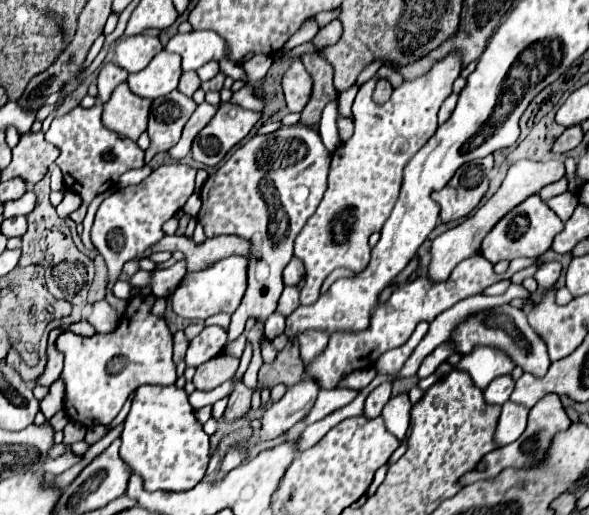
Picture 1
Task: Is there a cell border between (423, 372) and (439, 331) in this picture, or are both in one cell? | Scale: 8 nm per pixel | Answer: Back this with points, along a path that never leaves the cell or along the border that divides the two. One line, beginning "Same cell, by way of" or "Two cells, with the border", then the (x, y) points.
Two cells, with the border (417, 375), (419, 367), (421, 366), (424, 359), (428, 355), (430, 355), (437, 347), (451, 340)

